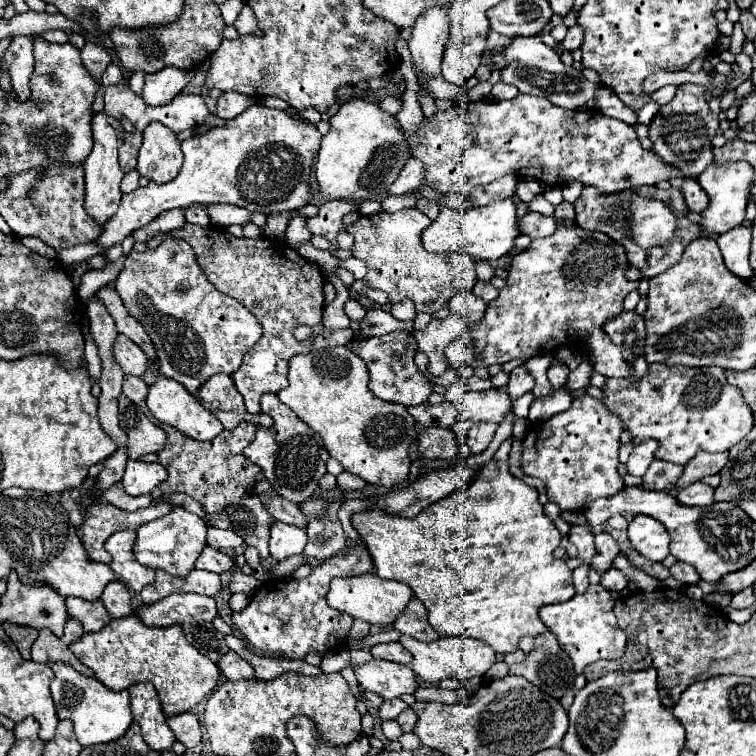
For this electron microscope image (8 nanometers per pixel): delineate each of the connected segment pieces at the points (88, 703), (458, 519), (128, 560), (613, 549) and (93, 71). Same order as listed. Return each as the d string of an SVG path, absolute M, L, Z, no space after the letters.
M52 662L50 668L54 670L54 680L50 684L50 692L52 692L52 698L54 698L58 720L70 720L74 724L76 738L82 746L112 742L112 740L118 740L126 734L126 730L132 724L128 690L114 692L114 690L106 688L100 680L78 674L68 664Z
M512 438L504 440L494 458L478 470L476 482L466 490L430 504L416 518L388 516L378 510L364 510L352 516L352 526L372 554L376 574L384 580L408 584L414 596L426 606L428 622L440 636L478 638L500 654L518 650L522 636L548 632L538 610L546 604L566 602L576 594L572 570L566 566L566 560L554 556L562 534L544 514L544 508L538 502L538 492L508 472L510 446Z
M132 530L116 532L106 540L106 550L112 556L110 568L118 576L122 576L124 584L128 584L134 592L142 592L144 586L154 582L154 570L138 564L138 560L134 558L134 552L132 552L134 540L136 540L136 532L132 532Z
M600 532L600 534L596 534L596 554L594 554L594 560L590 562L590 568L604 574L606 570L612 568L614 558L618 554L620 554L620 550L618 550L616 540L608 532Z
M86 42L86 46L80 50L82 52L82 64L84 68L90 72L90 76L100 82L106 66L112 62L112 56L106 48L94 44L94 42Z

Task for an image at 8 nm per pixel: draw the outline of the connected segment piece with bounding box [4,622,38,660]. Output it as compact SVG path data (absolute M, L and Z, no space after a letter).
M4 624L4 632L8 634L8 638L14 642L14 646L18 648L18 652L30 660L30 646L34 644L34 640L38 638L38 632L26 626L14 626L14 624Z

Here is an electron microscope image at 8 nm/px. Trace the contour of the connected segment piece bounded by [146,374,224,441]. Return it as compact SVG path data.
M158 374L156 382L150 386L146 404L148 404L148 408L150 408L150 412L154 414L156 420L174 426L176 430L180 430L188 438L208 441L218 436L224 430L222 422L208 408L204 408L192 394L188 394L186 388L182 388L182 384L178 384L176 380L170 380L170 378L162 376L162 374Z

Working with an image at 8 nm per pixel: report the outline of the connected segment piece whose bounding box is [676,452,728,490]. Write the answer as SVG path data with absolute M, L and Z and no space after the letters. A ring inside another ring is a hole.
M698 452L686 466L682 476L678 478L676 488L686 488L688 484L694 484L698 480L702 480L704 476L712 476L718 474L724 464L728 460L728 452L718 452L718 454L710 454L710 452Z

